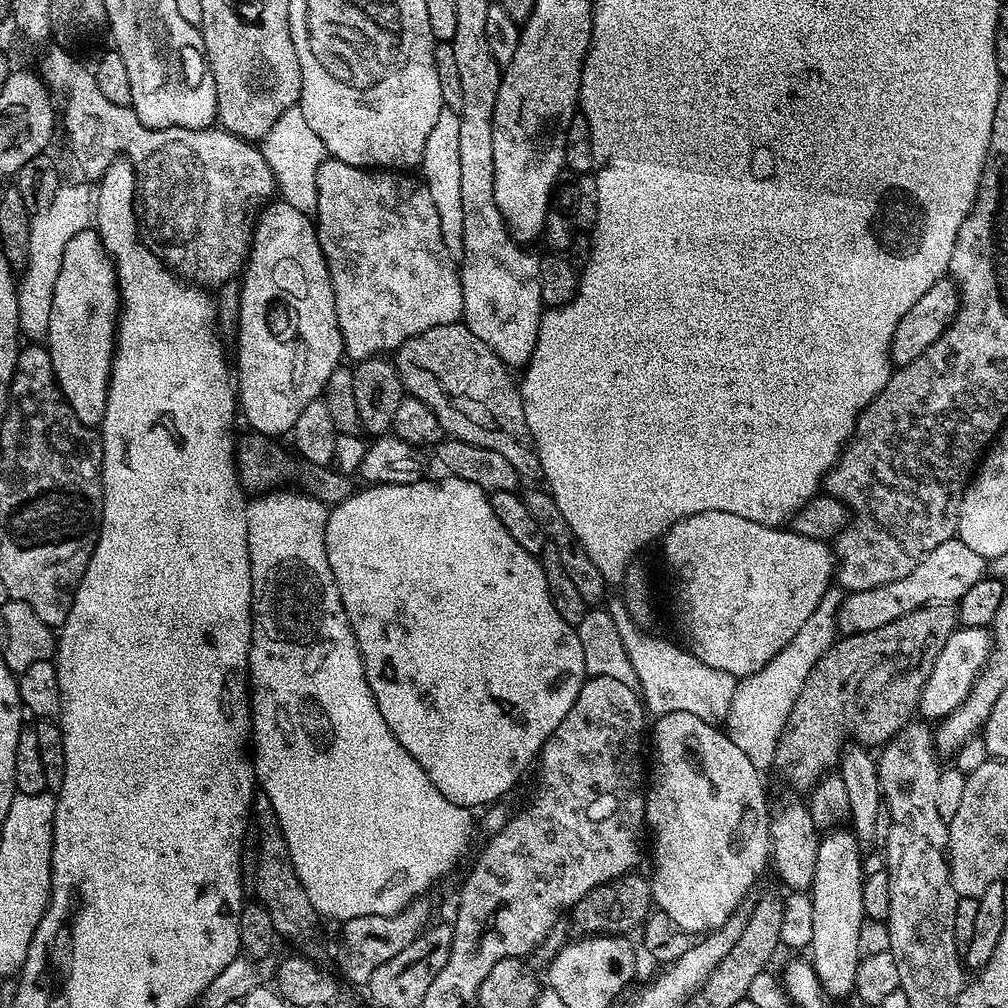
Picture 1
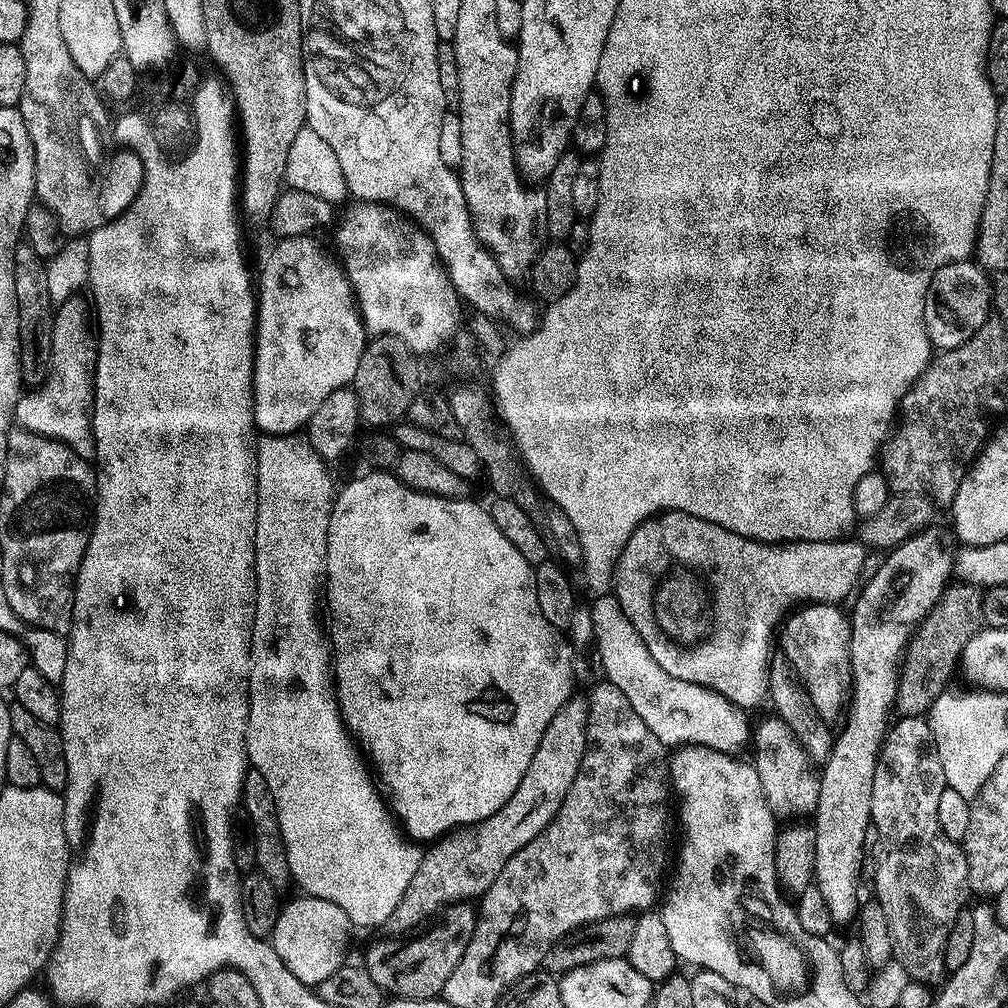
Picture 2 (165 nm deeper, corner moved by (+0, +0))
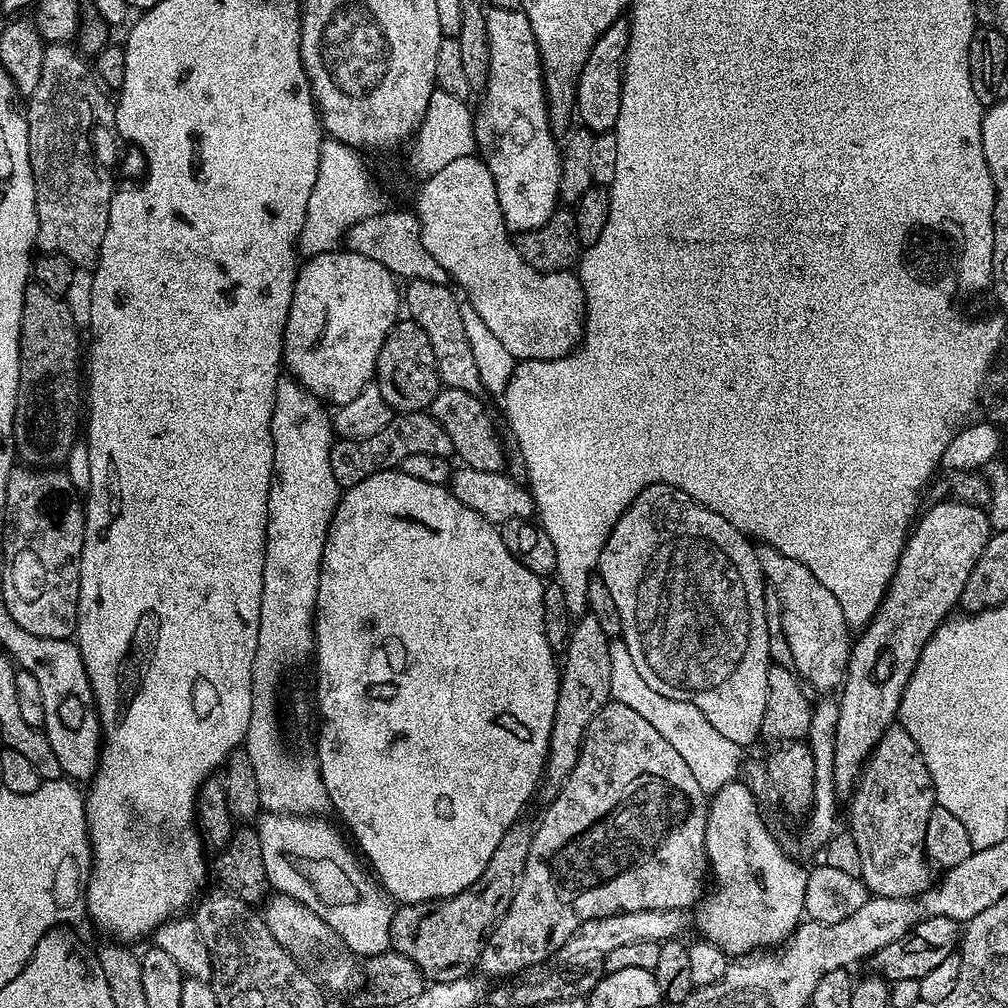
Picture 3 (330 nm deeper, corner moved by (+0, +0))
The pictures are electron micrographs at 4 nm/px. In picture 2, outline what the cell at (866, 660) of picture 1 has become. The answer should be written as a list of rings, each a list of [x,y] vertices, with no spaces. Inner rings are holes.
[[[952,582],[913,636],[900,673],[898,712],[900,716],[924,716],[938,697],[945,695],[952,671],[961,663],[966,642],[984,624],[984,592],[975,584]]]

